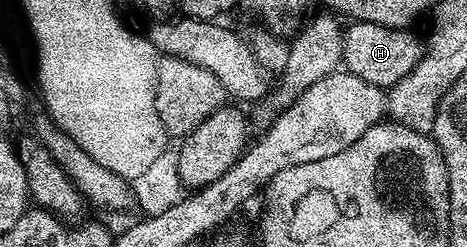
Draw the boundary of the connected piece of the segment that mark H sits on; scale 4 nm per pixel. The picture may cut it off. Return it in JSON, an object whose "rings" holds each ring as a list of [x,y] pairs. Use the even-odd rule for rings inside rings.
{"rings":[[[351,22],[345,28],[342,41],[342,61],[345,70],[356,77],[368,81],[372,85],[389,89],[398,84],[422,60],[424,43],[417,39],[410,29],[400,27],[385,27],[371,23]]]}

